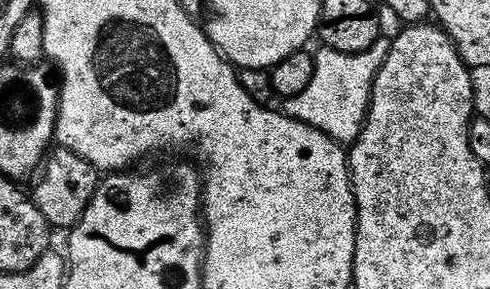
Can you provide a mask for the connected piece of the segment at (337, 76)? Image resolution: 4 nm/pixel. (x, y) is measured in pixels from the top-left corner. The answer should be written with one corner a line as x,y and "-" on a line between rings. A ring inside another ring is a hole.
381,35
366,51
361,53
343,53
334,51
327,47
320,47
315,50
314,75
310,75
310,83
298,95
283,98
282,109
288,116
298,119
302,123
310,123
310,127
318,127
326,135
333,137
335,141
341,143
351,143
360,134
360,129
364,126
364,116
368,113
368,100
372,94
372,80
376,78
378,67
382,59
386,59
389,38

